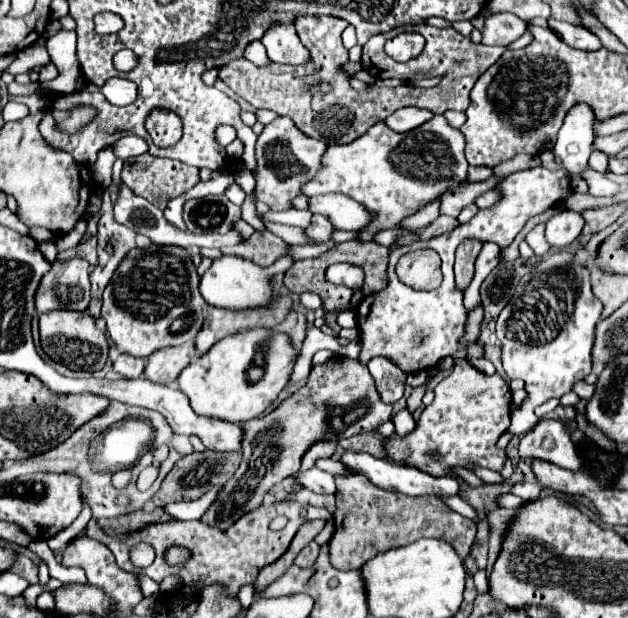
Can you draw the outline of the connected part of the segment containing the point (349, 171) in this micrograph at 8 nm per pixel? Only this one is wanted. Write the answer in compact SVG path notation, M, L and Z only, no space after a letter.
M434 115L430 121L426 121L422 127L416 127L408 133L394 133L384 123L378 123L370 127L362 137L348 145L330 145L326 149L326 155L322 157L322 171L310 179L310 183L302 185L302 193L322 195L322 193L342 193L358 203L362 203L368 211L376 215L370 227L360 231L360 241L372 241L372 235L382 229L394 229L398 227L400 219L412 215L418 207L428 205L432 199L442 195L448 187L452 187L458 181L466 179L468 163L464 159L464 135L454 129L444 115Z

